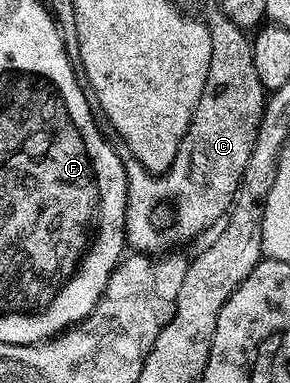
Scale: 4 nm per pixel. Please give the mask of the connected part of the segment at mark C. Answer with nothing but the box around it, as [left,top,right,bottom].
[119,16,267,250]

